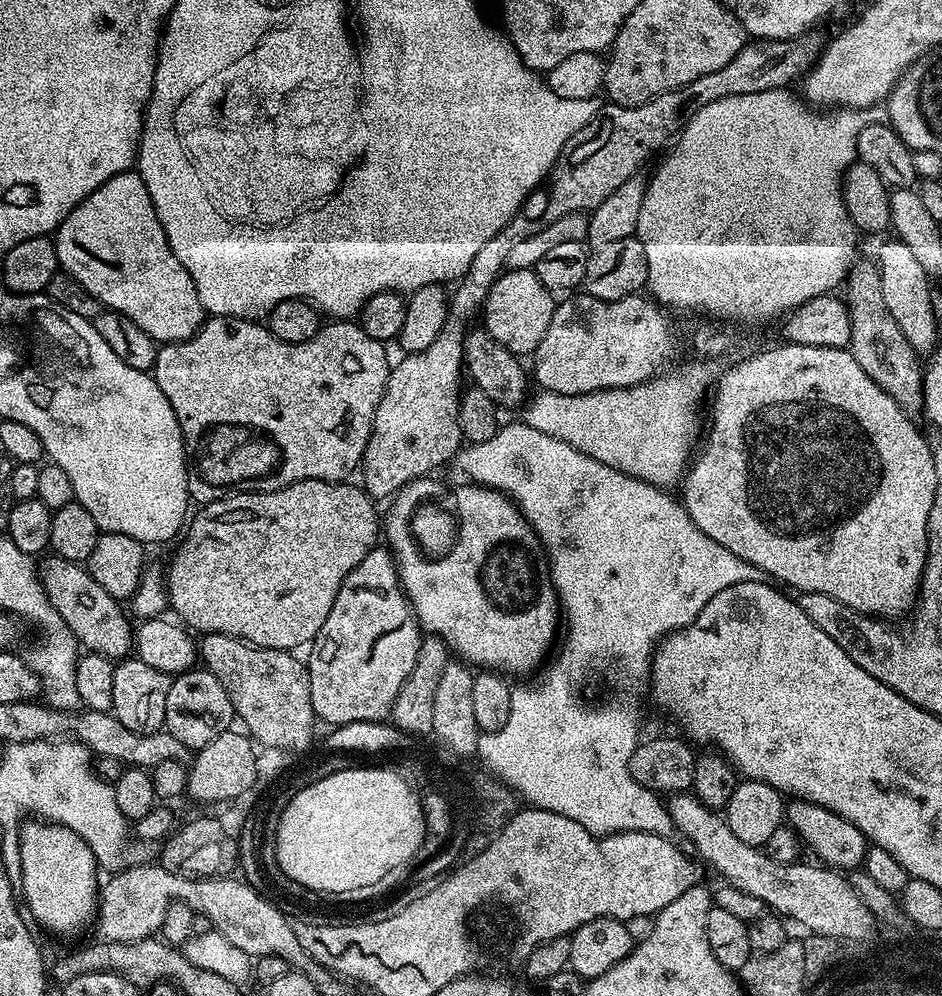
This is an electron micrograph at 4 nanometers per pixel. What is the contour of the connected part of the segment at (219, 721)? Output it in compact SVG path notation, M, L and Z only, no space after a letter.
M203 666L179 673L170 686L170 694L166 694L166 718L163 731L174 734L178 742L182 742L189 750L204 748L218 734L229 731L233 727L236 711L230 702L230 694L226 694L222 682L214 678Z

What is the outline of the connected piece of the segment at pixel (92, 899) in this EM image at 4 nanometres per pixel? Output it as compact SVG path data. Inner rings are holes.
M51 822L28 823L21 827L18 849L18 869L20 868L18 888L22 893L23 903L24 900L28 903L29 913L27 912L27 915L33 921L36 919L42 927L49 928L52 932L58 932L62 936L70 936L74 932L80 931L87 923L89 925L96 915L98 907L98 880L96 884L98 865L96 855L92 853L88 843L78 834L74 834L74 830L70 830L65 824Z

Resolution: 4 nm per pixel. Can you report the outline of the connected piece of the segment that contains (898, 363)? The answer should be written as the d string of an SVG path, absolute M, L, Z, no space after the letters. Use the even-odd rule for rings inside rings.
M857 259L848 269L848 275L842 285L842 299L850 314L850 342L848 351L854 362L874 378L874 382L900 404L903 412L920 414L924 411L924 376L922 360L906 342L898 322L890 315L886 301L882 298L882 282L877 261ZM921 360L921 364L920 364Z

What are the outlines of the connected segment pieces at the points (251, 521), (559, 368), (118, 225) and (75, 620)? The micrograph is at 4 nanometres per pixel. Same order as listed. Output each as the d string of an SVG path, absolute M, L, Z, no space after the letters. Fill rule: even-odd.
M303 480L294 482L285 488L273 487L271 491L237 490L233 496L224 496L221 500L212 500L209 504L203 505L199 509L201 512L196 517L194 517L195 515L191 517L190 523L179 541L180 549L177 550L172 565L166 568L166 587L171 611L176 611L175 615L178 617L179 623L187 626L193 633L226 634L243 640L245 644L252 644L255 648L297 650L296 648L302 647L303 644L304 647L311 645L318 630L322 630L322 622L326 622L326 614L330 614L330 610L334 606L334 598L338 598L338 590L342 586L346 574L350 574L350 570L354 570L354 566L358 566L358 562L362 562L362 558L366 558L366 554L370 554L370 550L377 547L378 537L382 532L382 516L381 513L376 513L377 501L373 500L363 487L356 485L355 488L352 482Z
M644 294L621 300L569 295L557 303L550 330L546 330L546 338L538 342L531 357L531 375L541 389L560 395L634 387L651 380L671 365L668 363L676 352L676 332L667 314L656 300Z
M129 170L102 182L102 186L98 186L98 190L91 192L79 206L70 210L68 217L54 233L54 243L56 258L63 271L69 272L75 280L82 282L82 286L86 286L86 290L90 290L90 294L94 294L94 298L105 309L126 314L126 318L130 318L130 322L138 322L138 326L142 326L142 330L146 330L146 334L150 334L150 338L161 345L173 344L179 340L189 340L196 335L197 330L204 323L206 313L198 298L198 290L194 290L194 278L190 278L190 274L186 274L186 266L182 266L182 262L178 262L178 258L174 258L174 250L170 250L170 242L166 242L166 230L162 230L162 222L158 222L158 210L154 210L154 202L150 202L150 194L146 191L146 182L142 182L139 172Z
M48 554L39 561L38 571L46 598L50 598L50 606L58 610L64 625L83 647L85 644L88 652L96 652L110 661L119 662L133 651L134 624L131 624L133 621L126 612L124 617L124 612L120 609L123 608L121 601L106 594L106 590L102 590L98 582L94 582L94 578L83 563Z

